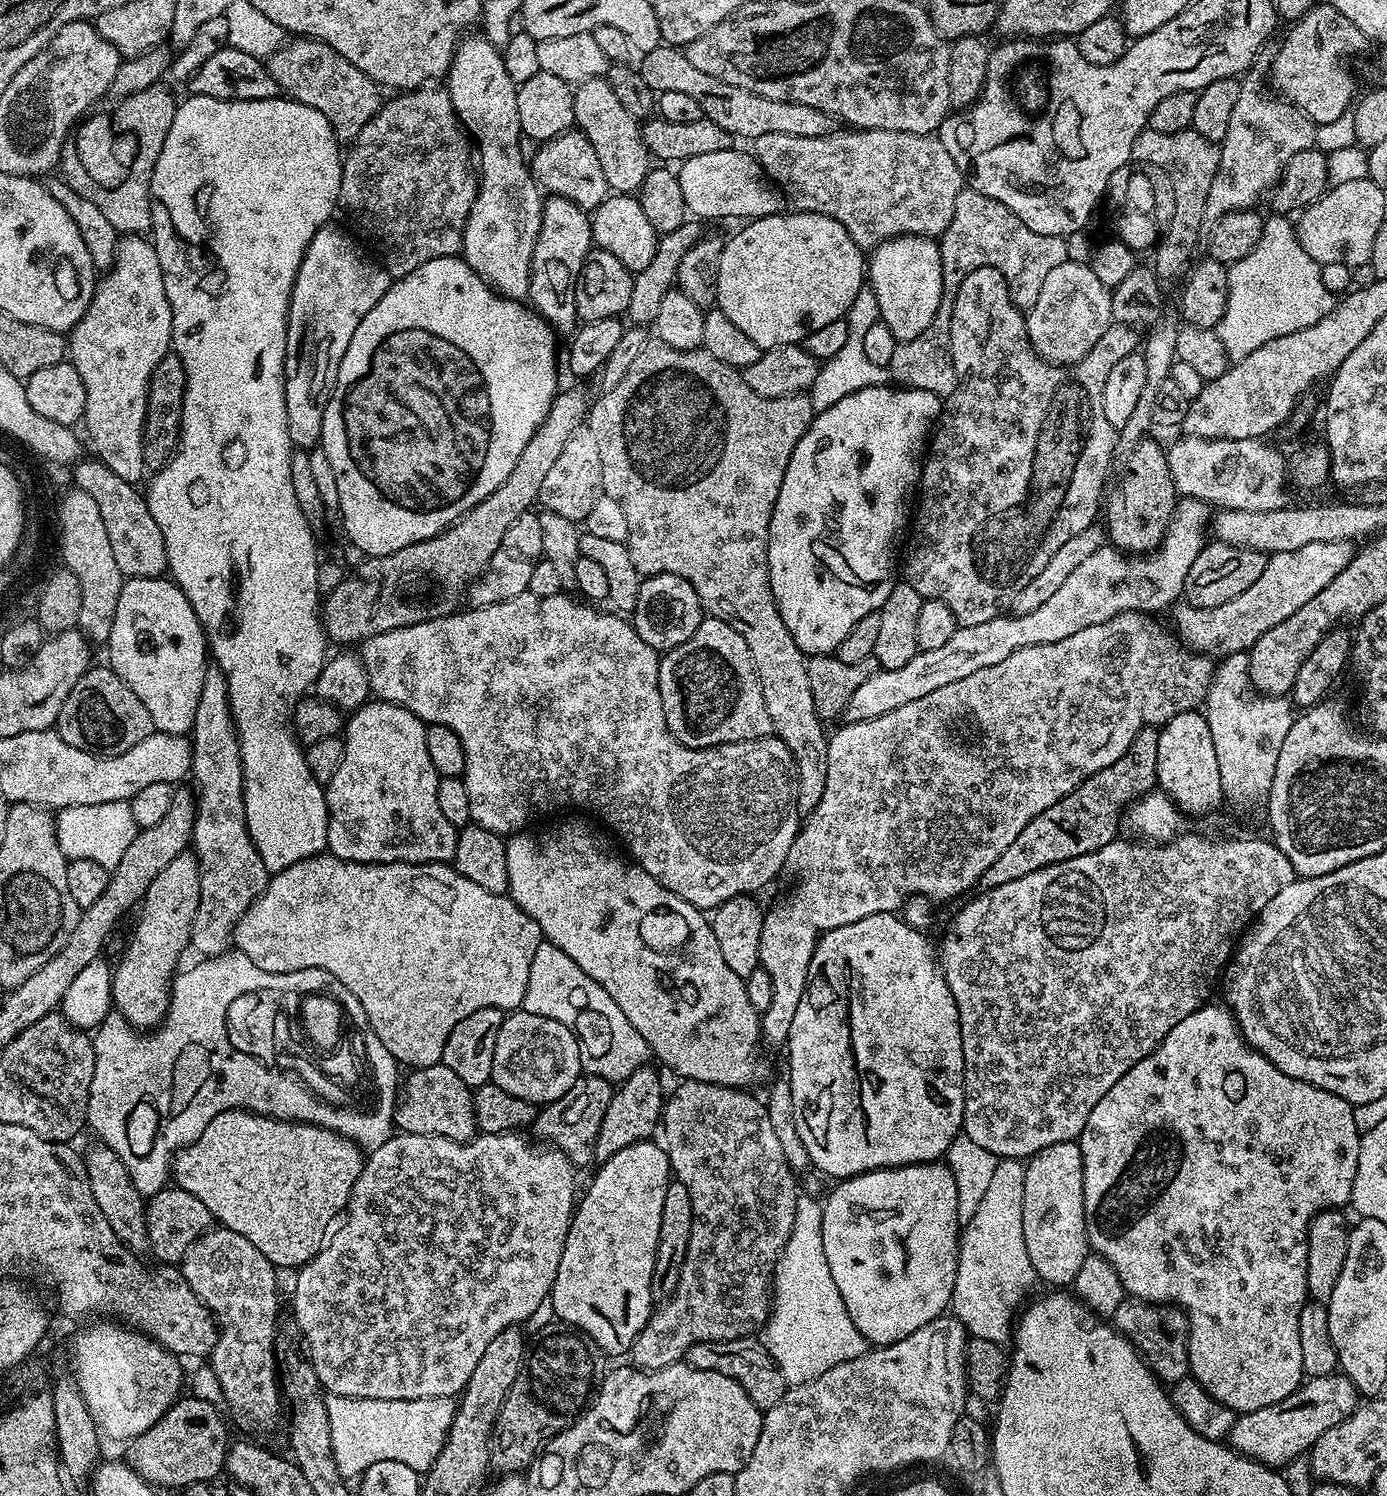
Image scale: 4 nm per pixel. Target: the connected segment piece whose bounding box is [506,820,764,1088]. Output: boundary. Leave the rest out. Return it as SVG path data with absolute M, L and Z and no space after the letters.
M568 820L565 824L560 824L557 828L548 828L545 832L532 833L532 830L521 830L506 840L506 870L510 870L510 882L508 883L507 895L511 896L521 910L526 914L530 914L530 918L534 918L540 927L540 935L547 943L558 946L558 950L562 950L569 958L574 958L574 962L578 962L578 966L590 978L594 978L594 982L598 982L602 986L602 990L606 990L606 994L610 994L610 998L614 998L614 1002L618 1002L618 1007L622 1009L622 1014L626 1014L626 1018L630 1018L630 1026L634 1026L634 1030L638 1030L638 1034L642 1034L642 1038L646 1038L648 1043L648 1051L653 1057L656 1056L668 1068L673 1068L677 1072L677 1077L685 1080L697 1080L698 1082L710 1082L711 1084L721 1084L727 1088L738 1088L748 1086L755 1076L760 1076L764 1072L764 1068L760 1064L756 1064L756 1043L761 1043L760 1034L760 1017L761 1013L754 1010L754 1006L750 1006L750 998L746 994L746 986L744 985L744 977L734 974L734 970L730 970L730 966L726 966L726 962L722 962L722 950L718 950L718 938L714 938L714 930L710 923L709 917L705 915L699 908L695 908L690 902L686 902L686 898L678 898L678 894L674 894L670 890L666 890L666 886L662 886L654 878L650 878L650 874L646 874L646 870L642 870L640 865L626 858L625 853L612 845L613 837L611 835L603 836L602 833L596 832L596 828L592 824L587 824L584 820Z

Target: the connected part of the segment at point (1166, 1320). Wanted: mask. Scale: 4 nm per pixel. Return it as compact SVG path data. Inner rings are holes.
M1125 1298L1118 1302L1118 1310L1114 1310L1110 1323L1135 1346L1157 1380L1170 1386L1189 1375L1188 1318L1184 1315L1184 1309L1174 1304L1151 1304L1145 1300Z

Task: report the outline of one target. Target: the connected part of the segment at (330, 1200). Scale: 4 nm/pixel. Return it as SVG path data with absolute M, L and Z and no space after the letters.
M231 1108L213 1118L210 1126L206 1126L206 1130L202 1130L202 1134L197 1140L187 1144L173 1156L170 1176L175 1187L194 1194L194 1198L199 1198L202 1201L202 1206L206 1206L206 1210L210 1210L213 1221L219 1227L234 1230L234 1234L242 1234L242 1238L246 1238L246 1242L250 1242L260 1253L266 1254L266 1258L277 1269L299 1270L319 1254L326 1243L326 1237L329 1235L334 1221L347 1209L348 1199L354 1190L354 1182L358 1182L358 1174L362 1174L366 1159L365 1153L353 1140L346 1139L339 1131L331 1132L330 1129L324 1127L323 1123L299 1124L297 1120L276 1120L272 1116L257 1116L255 1112L246 1112L243 1108Z

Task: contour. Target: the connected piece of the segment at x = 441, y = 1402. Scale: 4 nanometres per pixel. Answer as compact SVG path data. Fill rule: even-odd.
M328 1396L330 1442L334 1462L345 1478L359 1478L374 1462L406 1462L410 1470L426 1474L438 1458L456 1413L457 1401L450 1396L433 1400L359 1400Z

